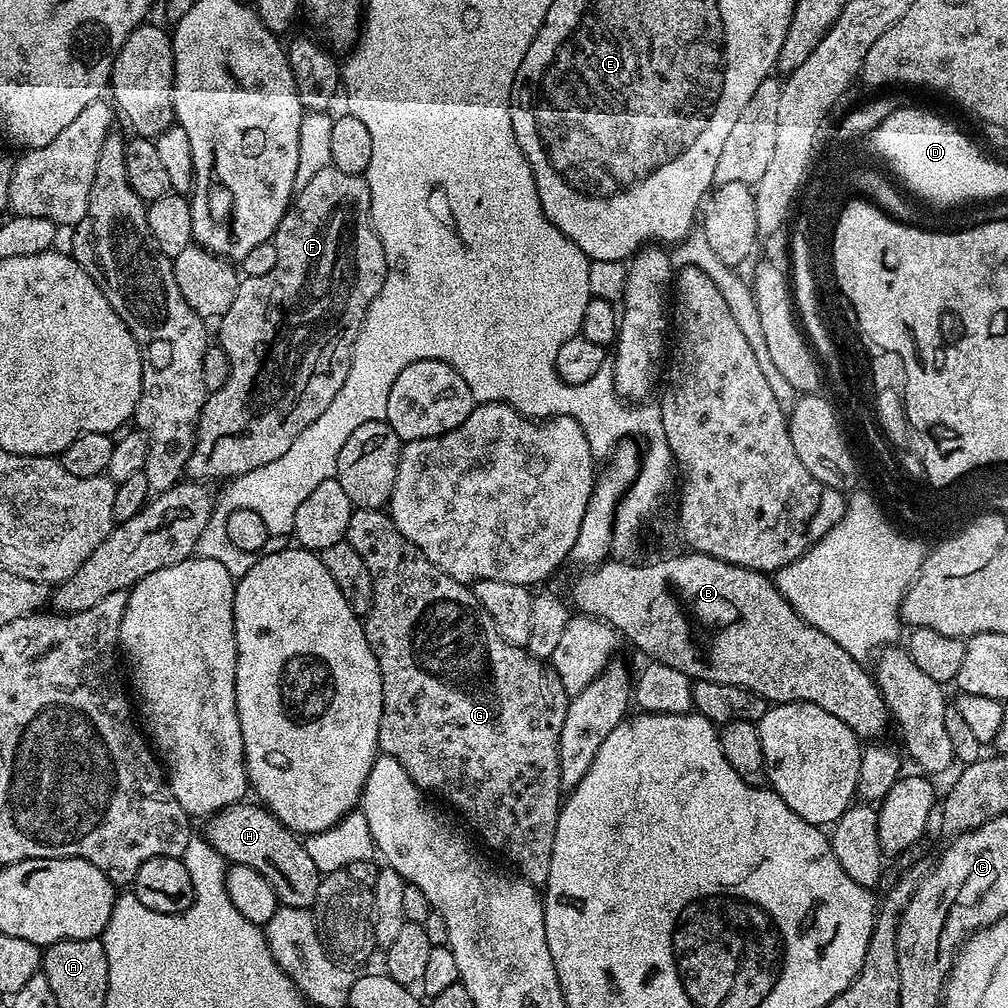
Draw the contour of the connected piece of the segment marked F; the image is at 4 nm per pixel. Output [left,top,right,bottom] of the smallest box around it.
[186,167,388,482]

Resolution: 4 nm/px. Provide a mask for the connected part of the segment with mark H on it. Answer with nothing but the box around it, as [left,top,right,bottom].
[202,802,322,909]

